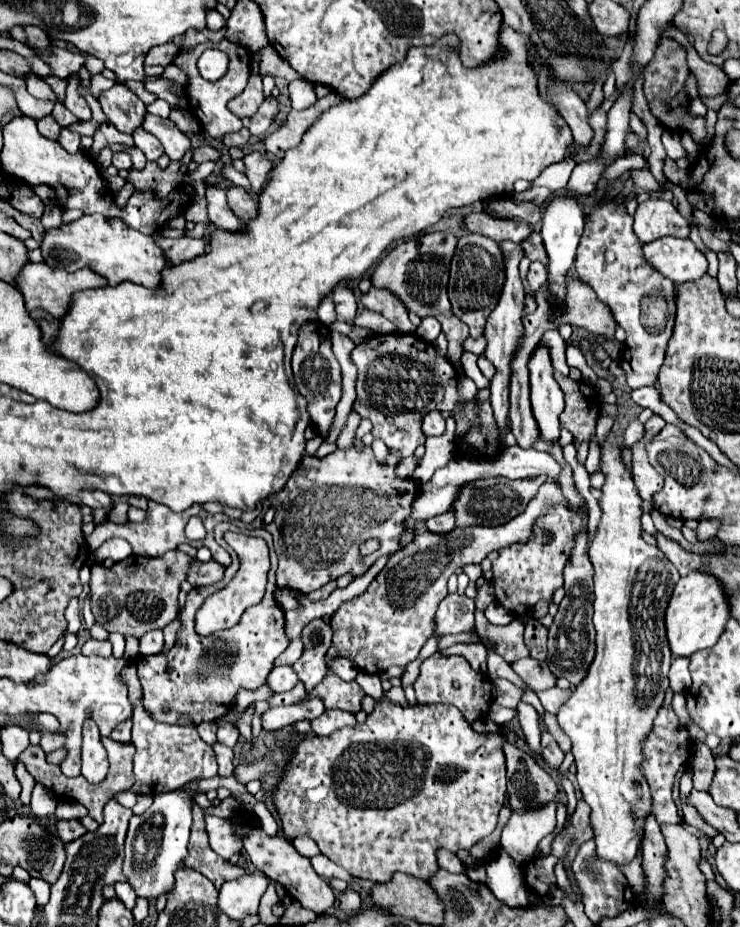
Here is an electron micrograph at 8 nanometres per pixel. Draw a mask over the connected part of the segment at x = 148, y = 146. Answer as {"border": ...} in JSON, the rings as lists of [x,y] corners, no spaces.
{"border":[[[141,127],[135,129],[133,139],[135,139],[135,145],[145,153],[145,157],[147,157],[149,161],[157,161],[157,159],[163,155],[163,147],[161,147],[161,143],[159,143],[153,135],[145,133]]]}

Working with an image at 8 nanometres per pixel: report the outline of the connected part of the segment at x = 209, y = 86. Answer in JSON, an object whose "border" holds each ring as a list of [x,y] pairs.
{"border":[[[219,41],[215,47],[219,51],[225,51],[229,55],[229,71],[225,73],[223,79],[211,83],[211,81],[205,81],[199,71],[197,71],[197,59],[199,55],[207,49],[209,45],[197,45],[193,51],[183,51],[177,55],[177,59],[173,61],[177,67],[181,67],[187,75],[189,75],[189,85],[187,85],[187,93],[189,93],[189,111],[195,113],[195,117],[203,123],[203,131],[213,137],[213,139],[221,139],[225,133],[233,133],[233,131],[239,131],[243,125],[241,125],[241,119],[235,117],[229,109],[227,109],[227,101],[241,95],[241,91],[245,89],[247,85],[247,79],[249,79],[249,61],[251,61],[251,53],[245,49],[245,47],[237,47],[229,41]]]}

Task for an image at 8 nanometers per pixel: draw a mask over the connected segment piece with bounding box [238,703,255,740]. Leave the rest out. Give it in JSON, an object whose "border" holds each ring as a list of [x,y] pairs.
{"border":[[[252,703],[246,710],[246,714],[241,718],[241,720],[238,723],[240,735],[247,740],[250,740],[252,734],[252,727],[251,727],[252,719],[249,718],[253,716],[254,710],[255,710],[255,703]]]}

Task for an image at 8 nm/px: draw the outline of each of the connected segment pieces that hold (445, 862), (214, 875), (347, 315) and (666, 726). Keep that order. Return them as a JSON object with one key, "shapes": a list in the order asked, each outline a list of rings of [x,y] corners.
{"shapes":[[[[449,851],[439,853],[439,865],[441,865],[441,869],[449,869],[449,873],[465,873],[465,865],[459,861],[457,855],[453,855]]],[[[193,805],[193,827],[191,827],[191,839],[189,839],[189,855],[185,859],[185,865],[203,873],[217,889],[229,879],[239,879],[245,875],[245,871],[239,865],[233,865],[219,857],[207,841],[207,833],[203,829],[203,809],[199,805]]],[[[337,285],[335,289],[333,289],[333,301],[335,301],[335,305],[337,305],[337,317],[339,319],[349,319],[349,321],[353,321],[355,319],[355,311],[357,311],[357,301],[355,301],[355,295],[353,295],[353,291],[349,289],[349,287],[341,287],[341,285]]],[[[659,707],[657,719],[653,721],[653,731],[649,731],[645,743],[643,743],[643,753],[645,759],[641,761],[641,771],[649,783],[651,789],[651,803],[653,803],[653,815],[659,823],[683,823],[683,819],[677,813],[677,805],[671,797],[671,789],[675,783],[675,775],[677,771],[689,761],[693,751],[693,741],[685,729],[685,725],[681,725],[679,717],[675,715],[673,707]]]]}

